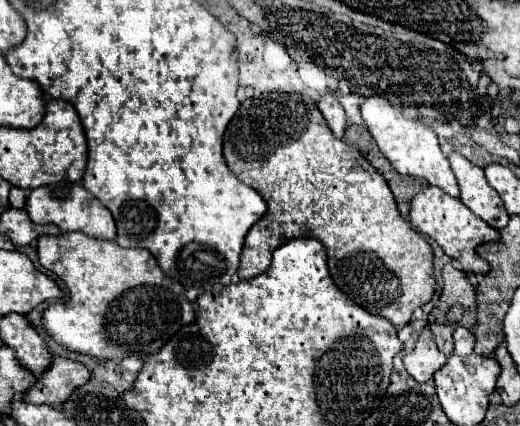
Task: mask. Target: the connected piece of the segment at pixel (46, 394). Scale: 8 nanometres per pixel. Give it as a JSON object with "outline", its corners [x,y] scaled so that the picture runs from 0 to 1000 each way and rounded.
{"outline":[[[104,838],[100,862],[62,904],[46,941],[65,951],[119,951],[135,937],[138,918],[173,894],[173,866],[150,847]]]}

